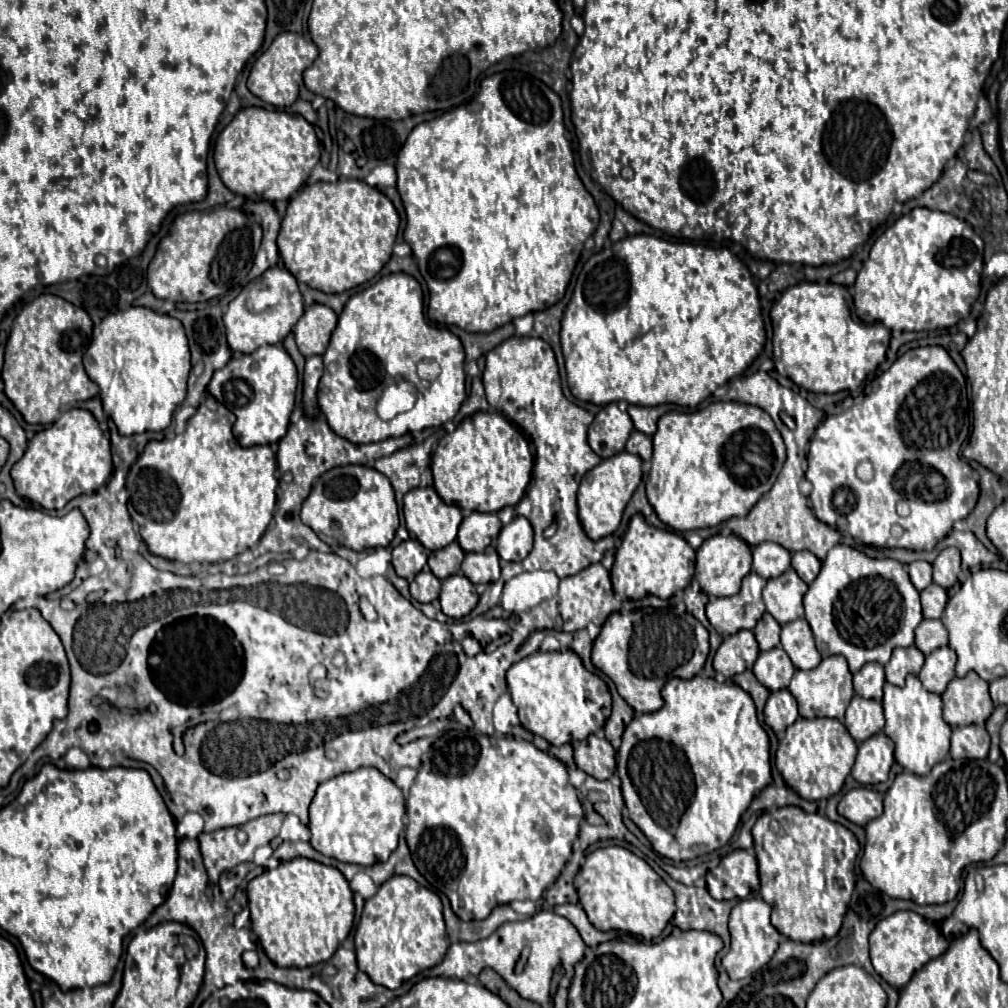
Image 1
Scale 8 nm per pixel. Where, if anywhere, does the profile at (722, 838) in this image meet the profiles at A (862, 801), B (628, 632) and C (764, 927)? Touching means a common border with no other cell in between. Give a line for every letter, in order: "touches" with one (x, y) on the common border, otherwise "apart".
A: apart
B: touches (661, 693)
C: apart

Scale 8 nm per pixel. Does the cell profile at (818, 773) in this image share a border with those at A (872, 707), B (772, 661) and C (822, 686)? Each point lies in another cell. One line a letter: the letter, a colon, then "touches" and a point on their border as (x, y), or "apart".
A: touches (850, 733)
B: apart
C: touches (822, 716)

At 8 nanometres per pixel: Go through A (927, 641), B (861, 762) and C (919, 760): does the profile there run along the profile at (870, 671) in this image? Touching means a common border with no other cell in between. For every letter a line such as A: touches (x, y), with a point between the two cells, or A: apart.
A: apart
B: apart
C: touches (883, 691)

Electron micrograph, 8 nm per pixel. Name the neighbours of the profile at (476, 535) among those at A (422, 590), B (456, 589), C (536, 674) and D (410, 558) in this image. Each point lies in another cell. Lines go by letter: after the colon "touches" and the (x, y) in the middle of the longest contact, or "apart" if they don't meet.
A: apart
B: apart
C: apart
D: apart

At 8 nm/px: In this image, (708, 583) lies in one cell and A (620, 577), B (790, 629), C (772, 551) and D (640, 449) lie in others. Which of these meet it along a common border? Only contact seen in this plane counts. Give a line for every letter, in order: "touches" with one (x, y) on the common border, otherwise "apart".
A: touches (695, 564)
B: apart
C: touches (751, 558)
D: apart

